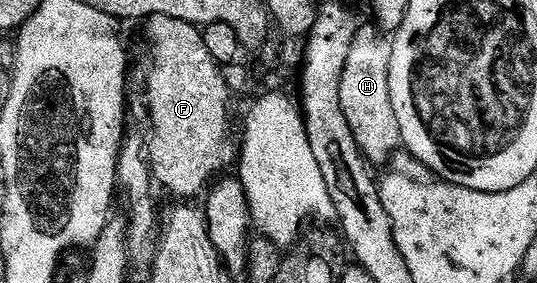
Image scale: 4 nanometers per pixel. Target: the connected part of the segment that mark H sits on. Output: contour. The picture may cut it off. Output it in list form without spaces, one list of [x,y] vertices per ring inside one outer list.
[[[361,26],[360,32],[354,37],[340,86],[342,113],[348,122],[348,131],[354,133],[354,143],[359,145],[365,160],[372,165],[387,164],[402,147],[401,128],[390,101],[392,43],[383,38],[387,39],[375,26]]]

